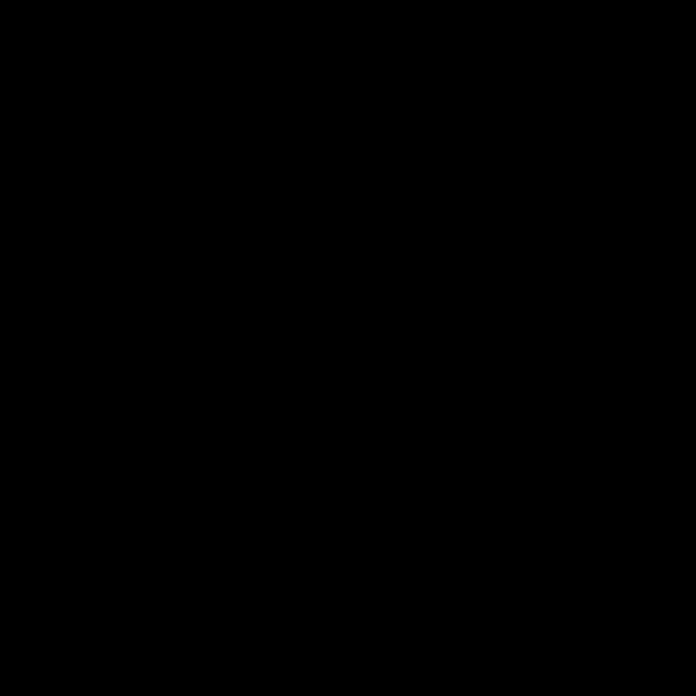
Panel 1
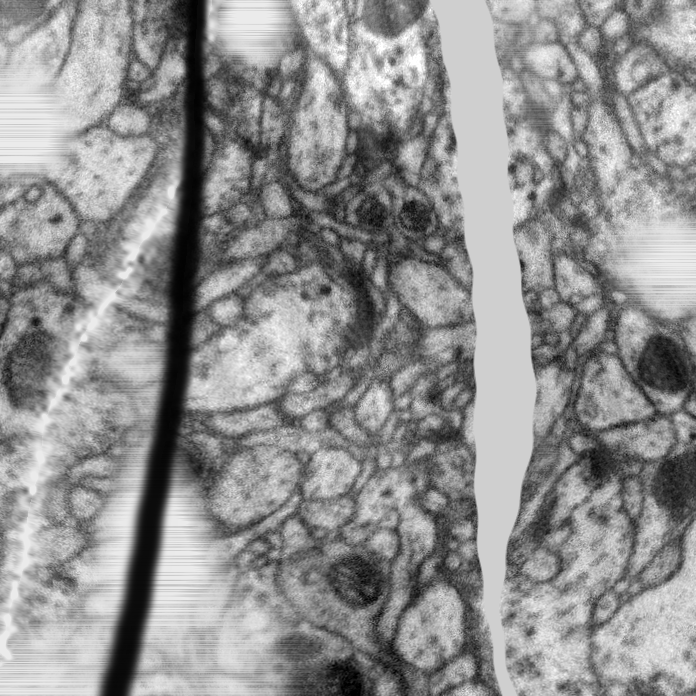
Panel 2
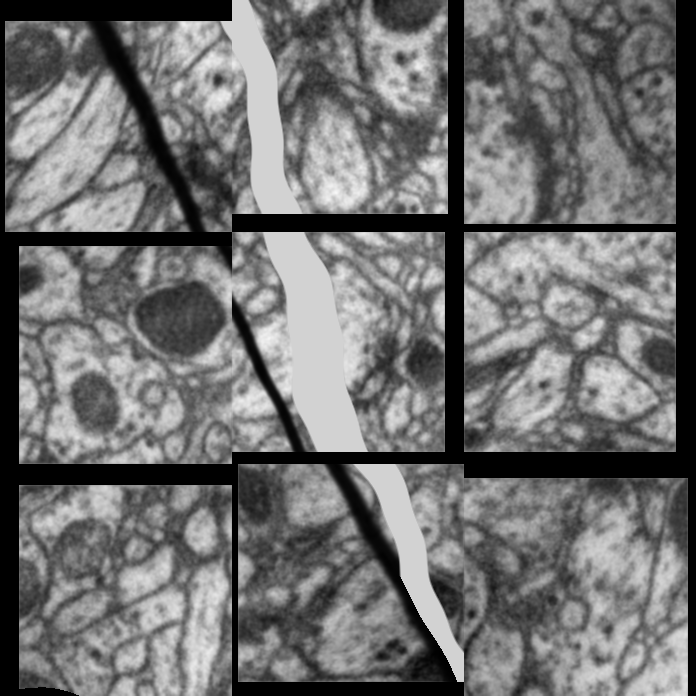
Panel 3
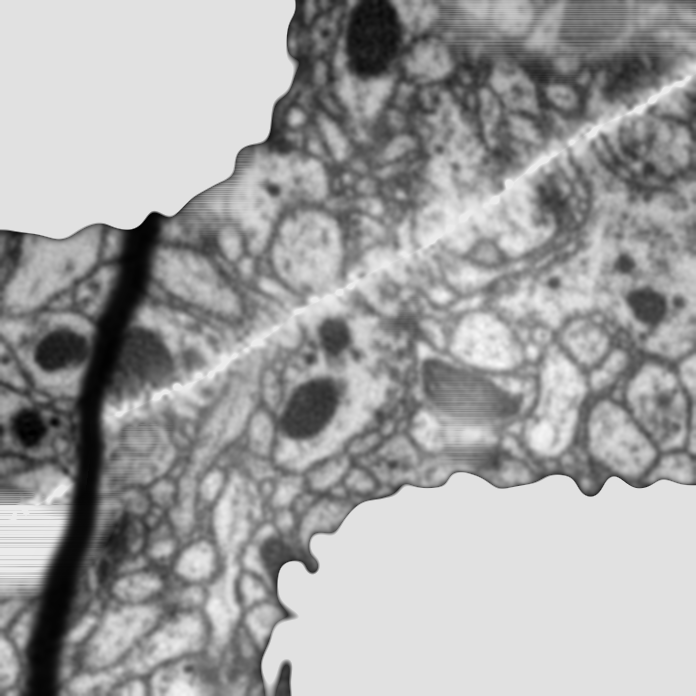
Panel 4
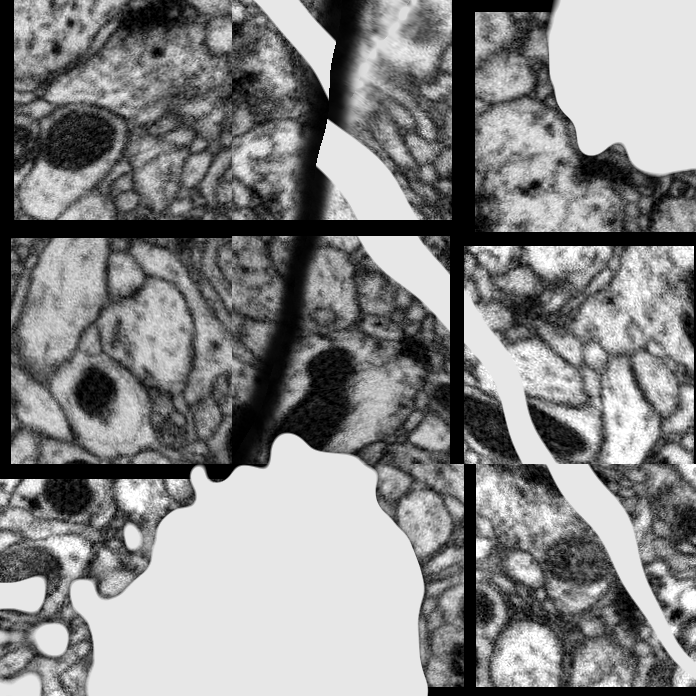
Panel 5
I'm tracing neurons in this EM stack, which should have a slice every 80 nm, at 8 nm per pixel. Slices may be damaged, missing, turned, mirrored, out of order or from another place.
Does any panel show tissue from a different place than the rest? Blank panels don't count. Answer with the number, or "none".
none

